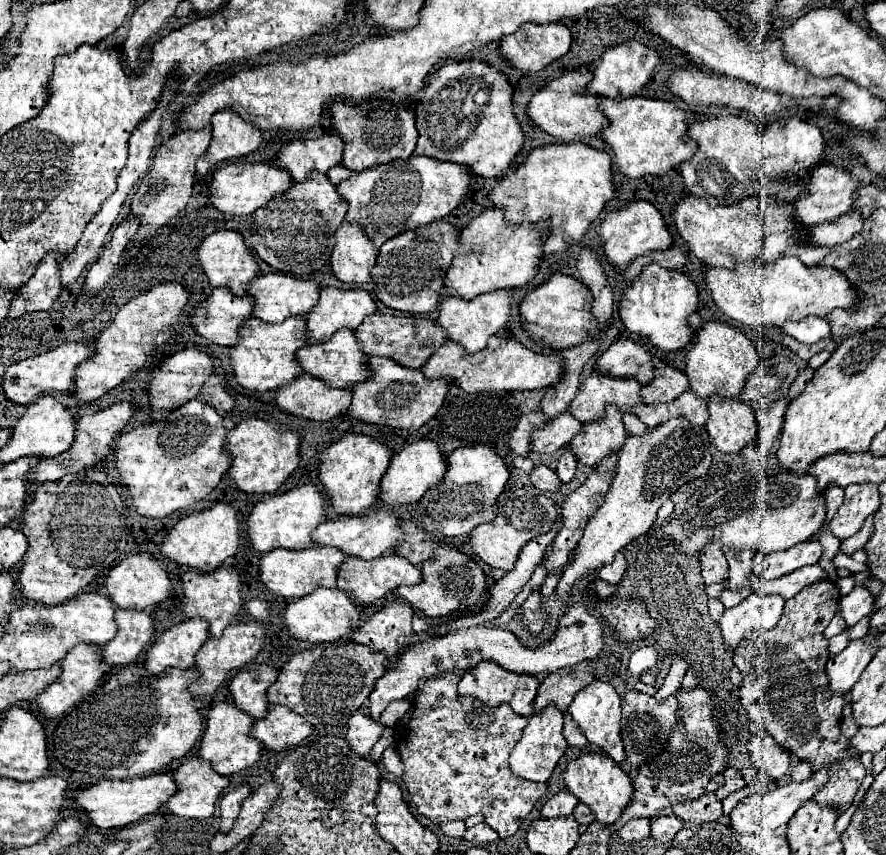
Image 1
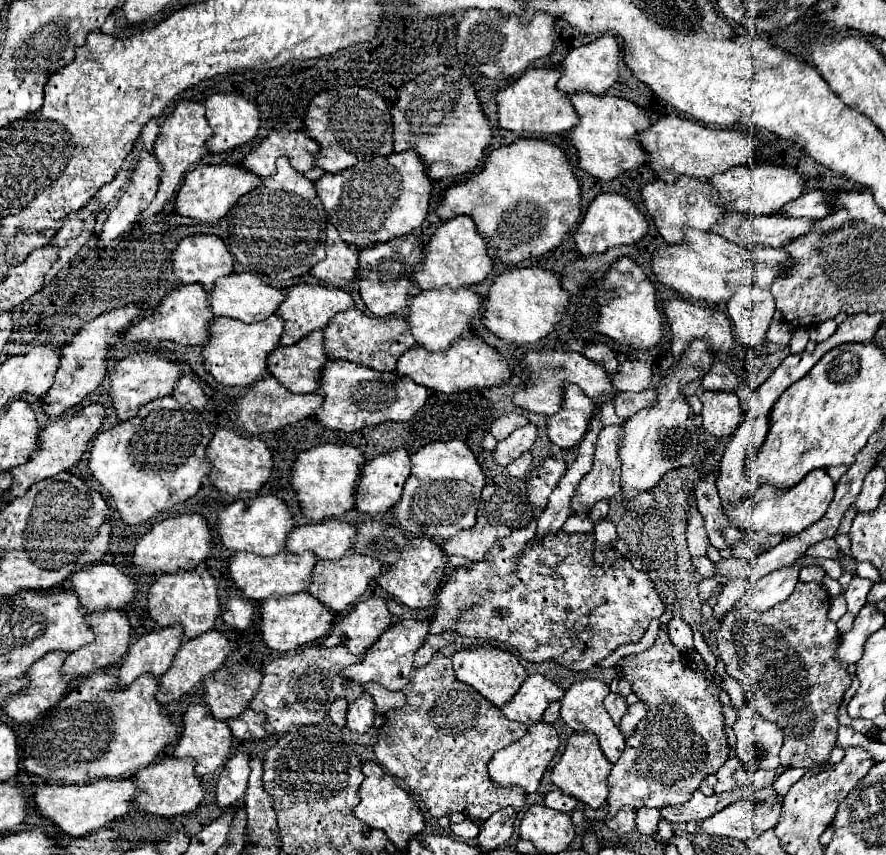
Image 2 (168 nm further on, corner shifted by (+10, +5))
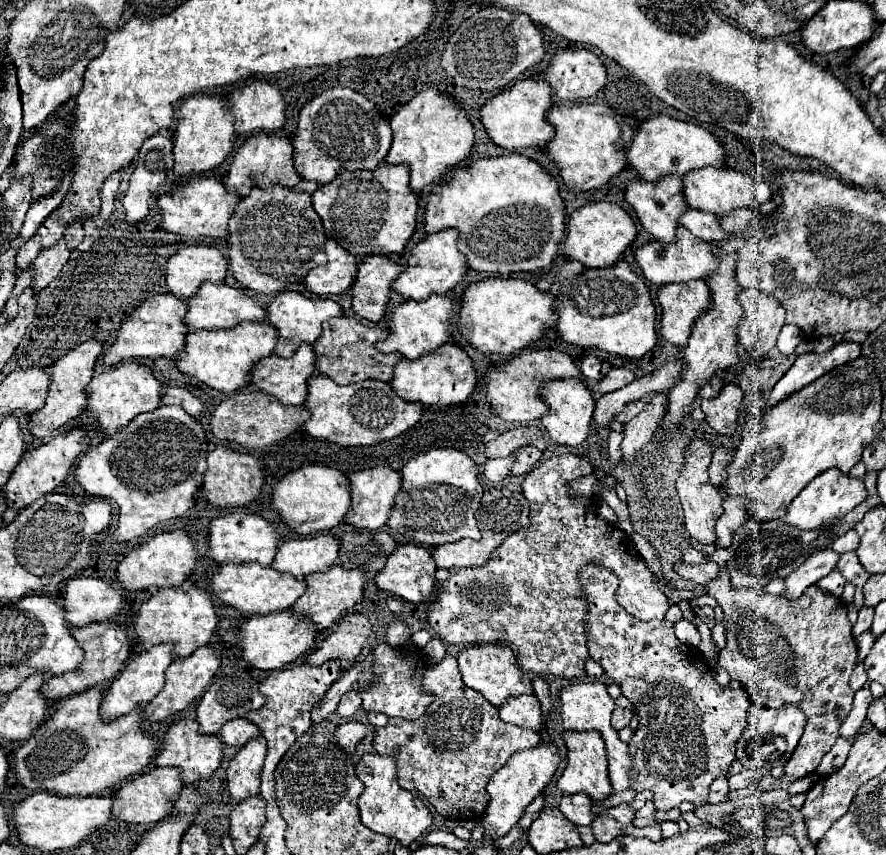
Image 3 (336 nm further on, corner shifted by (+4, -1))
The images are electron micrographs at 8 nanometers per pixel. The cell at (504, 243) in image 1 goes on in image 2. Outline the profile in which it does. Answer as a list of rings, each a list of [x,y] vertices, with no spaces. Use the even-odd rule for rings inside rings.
[[[458,215],[454,219],[448,219],[438,227],[438,231],[432,235],[432,239],[426,243],[422,253],[422,265],[418,271],[414,271],[412,279],[422,289],[460,289],[470,287],[476,283],[482,283],[492,271],[494,271],[494,257],[490,257],[486,249],[486,241],[480,237],[472,217]]]

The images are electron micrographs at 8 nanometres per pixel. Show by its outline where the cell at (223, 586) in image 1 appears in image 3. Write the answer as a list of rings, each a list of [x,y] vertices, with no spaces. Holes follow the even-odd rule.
[[[170,587],[170,589],[158,589],[156,595],[146,601],[136,617],[134,623],[134,633],[142,649],[150,649],[160,643],[172,643],[174,645],[174,655],[178,659],[184,659],[192,655],[198,647],[206,645],[208,639],[212,637],[212,631],[216,629],[218,617],[214,611],[214,605],[204,589],[192,587],[188,591],[180,587]]]

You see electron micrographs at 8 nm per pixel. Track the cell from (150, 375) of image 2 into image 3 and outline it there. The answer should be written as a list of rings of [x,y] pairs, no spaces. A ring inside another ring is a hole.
[[[122,363],[106,369],[100,375],[94,375],[86,387],[88,393],[88,411],[94,419],[100,421],[102,435],[114,435],[118,427],[126,427],[138,413],[154,411],[160,405],[162,385],[154,379],[152,371],[138,363]]]

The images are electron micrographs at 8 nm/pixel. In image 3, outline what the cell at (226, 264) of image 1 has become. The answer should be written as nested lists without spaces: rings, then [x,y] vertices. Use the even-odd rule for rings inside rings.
[[[190,245],[174,253],[166,263],[166,285],[176,297],[196,295],[204,281],[222,283],[228,263],[222,253],[208,245]]]

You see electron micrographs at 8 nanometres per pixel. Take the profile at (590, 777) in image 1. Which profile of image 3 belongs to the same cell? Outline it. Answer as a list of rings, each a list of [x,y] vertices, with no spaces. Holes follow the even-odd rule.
[[[564,731],[564,743],[568,749],[568,763],[558,779],[558,789],[562,793],[580,793],[586,791],[594,801],[602,801],[612,793],[612,785],[608,779],[608,759],[606,759],[606,747],[604,739],[598,731]]]

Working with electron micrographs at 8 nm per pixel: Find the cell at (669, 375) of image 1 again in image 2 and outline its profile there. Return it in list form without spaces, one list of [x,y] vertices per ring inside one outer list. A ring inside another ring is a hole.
[[[624,361],[612,375],[612,383],[618,391],[644,391],[652,385],[654,367],[642,361]]]

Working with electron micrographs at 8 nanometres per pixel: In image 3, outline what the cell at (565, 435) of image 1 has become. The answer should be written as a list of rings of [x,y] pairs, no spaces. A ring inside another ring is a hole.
[[[502,457],[502,459],[488,459],[484,465],[484,477],[492,483],[502,481],[514,465],[514,457]]]

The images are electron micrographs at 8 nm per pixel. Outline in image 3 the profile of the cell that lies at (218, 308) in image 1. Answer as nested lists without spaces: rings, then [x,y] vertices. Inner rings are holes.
[[[170,293],[154,295],[146,299],[140,307],[134,309],[134,313],[122,319],[122,325],[118,327],[118,333],[116,333],[116,341],[104,349],[104,355],[102,355],[104,365],[110,367],[120,361],[128,361],[130,357],[154,357],[154,359],[174,357],[184,347],[184,335],[188,333],[186,325],[182,323],[184,313],[186,313],[184,299],[174,297]]]

